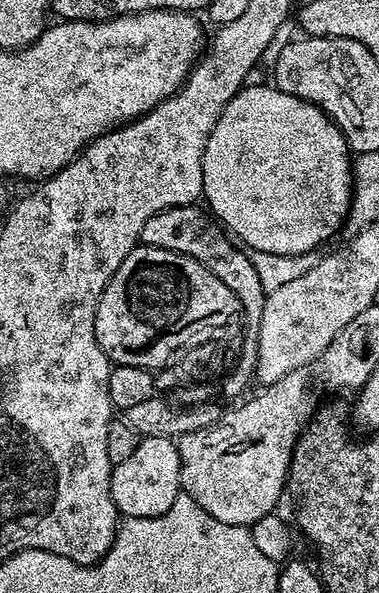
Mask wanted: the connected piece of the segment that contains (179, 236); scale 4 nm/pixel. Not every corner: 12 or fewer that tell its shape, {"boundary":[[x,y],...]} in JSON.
{"boundary":[[203,206],[154,213],[140,243],[194,257],[262,308],[245,248]]}

